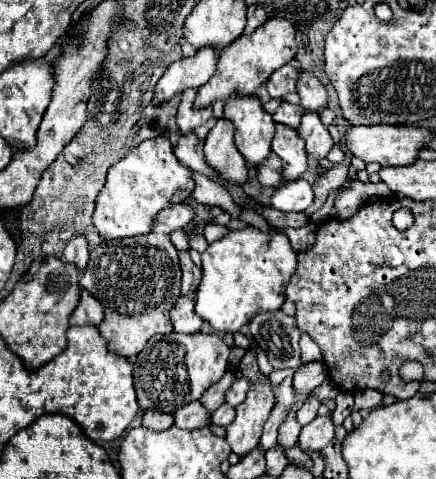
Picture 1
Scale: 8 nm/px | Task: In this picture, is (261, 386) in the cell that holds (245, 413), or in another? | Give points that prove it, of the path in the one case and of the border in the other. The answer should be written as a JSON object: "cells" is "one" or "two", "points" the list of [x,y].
{"cells":"one","points":[[252,413]]}

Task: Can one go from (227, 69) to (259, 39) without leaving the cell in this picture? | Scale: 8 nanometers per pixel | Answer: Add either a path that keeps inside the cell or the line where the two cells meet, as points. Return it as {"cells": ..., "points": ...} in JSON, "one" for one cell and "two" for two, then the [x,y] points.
{"cells":"one","points":[[250,51]]}

